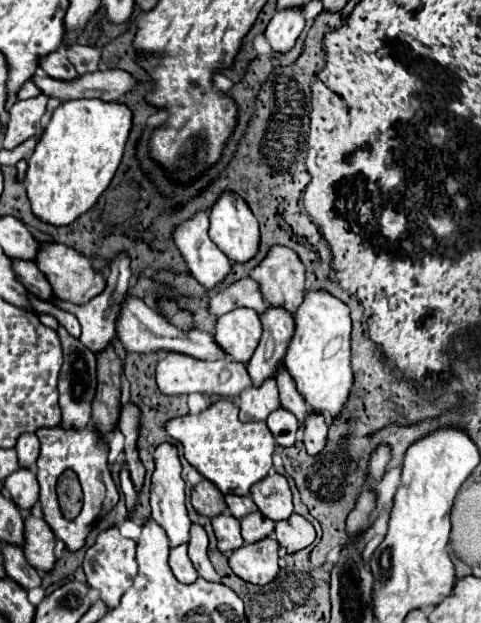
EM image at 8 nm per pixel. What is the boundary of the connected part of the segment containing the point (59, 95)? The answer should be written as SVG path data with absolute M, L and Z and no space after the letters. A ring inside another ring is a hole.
M106 69L94 71L86 75L78 75L76 79L62 81L54 77L32 75L30 81L48 97L58 101L80 99L80 97L98 97L104 101L116 101L132 87L136 87L136 79L124 69Z

